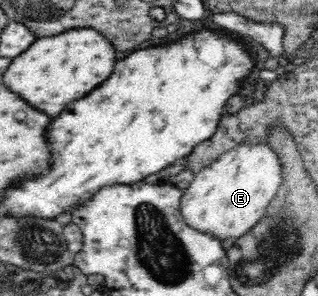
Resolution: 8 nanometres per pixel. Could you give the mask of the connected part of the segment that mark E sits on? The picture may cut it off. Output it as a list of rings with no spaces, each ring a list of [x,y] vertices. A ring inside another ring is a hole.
[[[243,143],[232,149],[210,166],[197,171],[179,200],[182,220],[191,229],[213,235],[221,242],[228,238],[235,242],[247,234],[265,214],[268,203],[277,196],[282,184],[279,156],[268,144]]]

